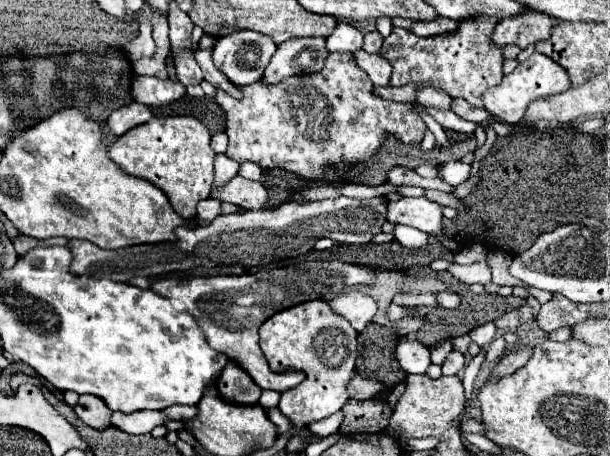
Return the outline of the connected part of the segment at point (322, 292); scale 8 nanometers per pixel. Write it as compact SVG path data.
M317 260L317 262L303 262L301 266L285 266L275 270L261 270L257 274L243 274L243 276L193 276L189 280L183 278L151 278L151 290L169 298L175 310L189 312L197 316L199 326L205 334L205 340L217 352L231 356L241 368L249 372L249 376L267 390L285 392L295 388L305 380L303 372L273 372L269 362L265 360L259 348L259 326L271 318L275 312L291 308L295 304L315 300L315 298L329 298L341 294L347 286L373 284L373 270L365 266L347 264L341 260Z

